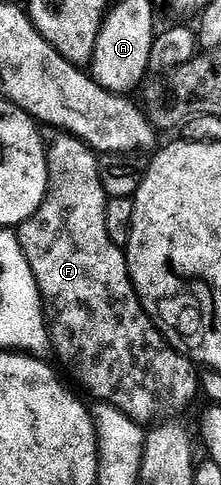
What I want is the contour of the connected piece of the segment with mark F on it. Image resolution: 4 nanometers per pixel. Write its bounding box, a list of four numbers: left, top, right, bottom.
[16,133,199,425]

